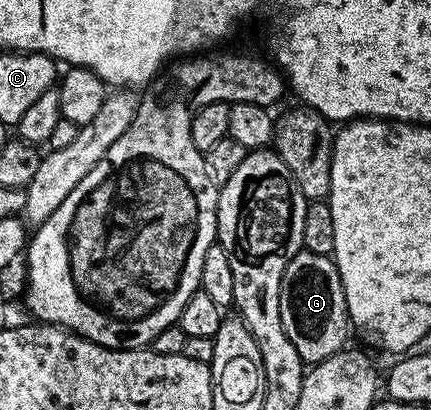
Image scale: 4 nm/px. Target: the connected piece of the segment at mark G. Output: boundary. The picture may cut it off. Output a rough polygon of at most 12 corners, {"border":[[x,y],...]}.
{"border":[[301,249],[280,284],[280,320],[303,363],[352,334],[331,255]]}

